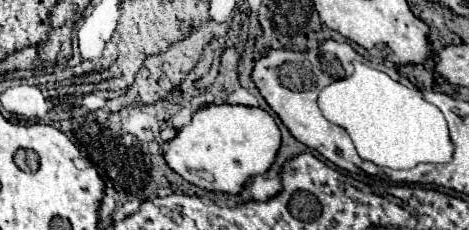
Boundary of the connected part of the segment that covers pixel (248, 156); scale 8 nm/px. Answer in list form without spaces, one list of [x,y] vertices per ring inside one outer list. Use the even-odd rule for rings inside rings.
[[[205,104],[199,110],[193,112],[191,122],[177,130],[177,136],[169,142],[165,142],[165,162],[171,170],[181,174],[187,182],[211,190],[211,192],[227,192],[227,194],[239,194],[243,184],[257,174],[263,174],[275,160],[277,150],[281,146],[281,132],[271,118],[269,112],[263,108],[253,106],[241,106],[241,104]]]

